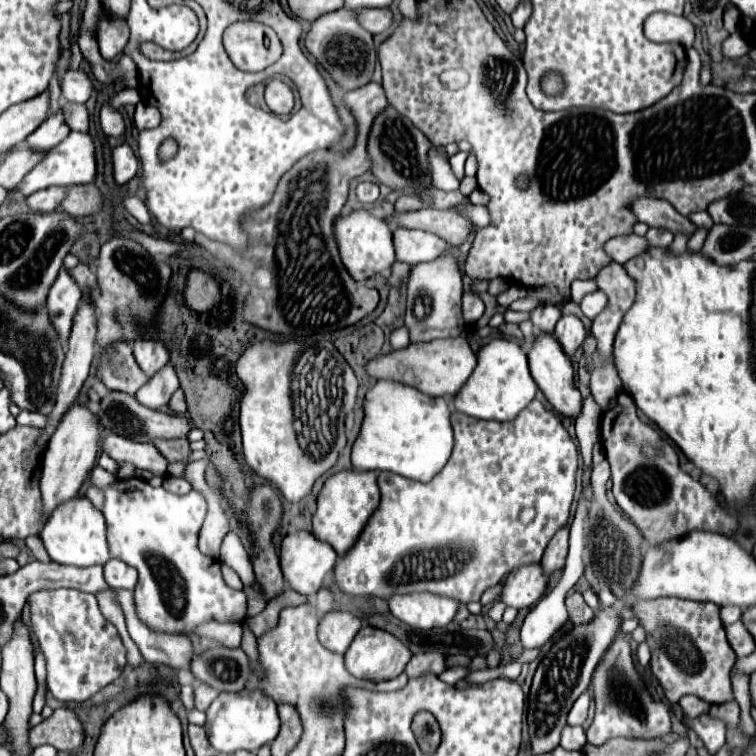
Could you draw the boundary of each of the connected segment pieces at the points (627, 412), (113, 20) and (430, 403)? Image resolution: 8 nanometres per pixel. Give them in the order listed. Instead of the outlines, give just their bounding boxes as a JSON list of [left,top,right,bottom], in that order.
[[601,392,737,544],[97,14,129,60],[351,380,453,482]]

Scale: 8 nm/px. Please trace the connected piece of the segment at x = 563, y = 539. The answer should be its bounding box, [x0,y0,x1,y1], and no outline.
[541,524,569,574]

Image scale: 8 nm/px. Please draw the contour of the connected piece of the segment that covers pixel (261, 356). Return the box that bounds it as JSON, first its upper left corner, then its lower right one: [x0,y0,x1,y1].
[235,340,357,502]

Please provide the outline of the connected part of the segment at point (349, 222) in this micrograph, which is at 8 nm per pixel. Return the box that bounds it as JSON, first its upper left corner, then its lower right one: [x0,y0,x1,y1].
[335,210,395,280]

